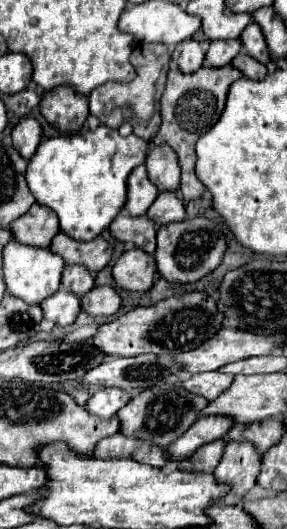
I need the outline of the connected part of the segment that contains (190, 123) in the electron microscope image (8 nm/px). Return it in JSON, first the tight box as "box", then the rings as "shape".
{"box":[152,64,242,200],"shape":[[[172,64],[170,72],[168,72],[168,82],[166,82],[166,90],[164,96],[160,100],[160,114],[162,114],[162,126],[158,130],[158,134],[154,136],[152,144],[170,144],[174,148],[174,152],[180,158],[180,168],[182,168],[182,184],[180,184],[180,192],[184,196],[184,200],[196,200],[202,198],[202,194],[206,192],[204,184],[198,180],[196,172],[194,172],[194,164],[196,164],[196,140],[200,138],[200,134],[204,134],[206,130],[210,130],[224,106],[226,106],[226,96],[228,96],[228,88],[232,86],[232,82],[240,80],[242,72],[232,68],[230,64],[222,66],[222,68],[212,68],[212,66],[202,66],[200,70],[192,72],[192,74],[184,74],[180,72],[180,68],[176,68],[176,64]]]}

